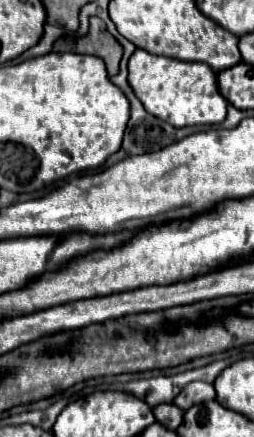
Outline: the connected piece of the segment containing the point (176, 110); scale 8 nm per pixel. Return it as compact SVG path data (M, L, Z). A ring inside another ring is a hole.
M137 49L129 59L129 85L143 107L173 127L217 125L225 119L227 101L215 85L215 71L207 63L185 63L179 59L151 55Z

